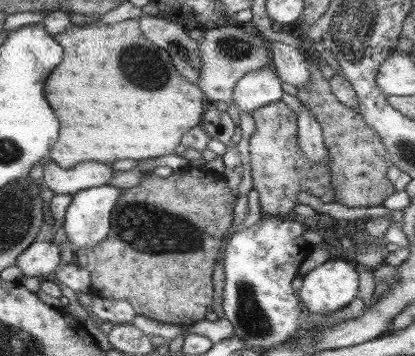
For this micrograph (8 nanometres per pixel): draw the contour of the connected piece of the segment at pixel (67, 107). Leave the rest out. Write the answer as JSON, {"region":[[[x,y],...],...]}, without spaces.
{"region":[[[127,19],[115,24],[101,22],[90,23],[84,26],[70,24],[64,32],[55,34],[53,37],[56,42],[59,42],[63,46],[64,53],[61,63],[49,72],[50,76],[45,80],[44,98],[50,104],[50,108],[56,110],[54,114],[58,118],[58,122],[60,122],[60,138],[54,144],[54,148],[50,150],[52,156],[49,156],[60,168],[69,169],[75,167],[78,165],[78,162],[81,163],[84,160],[98,160],[98,162],[113,163],[116,160],[126,160],[126,158],[140,161],[144,160],[144,158],[158,158],[158,156],[174,154],[175,148],[181,144],[181,138],[184,132],[200,126],[201,120],[203,119],[202,114],[204,114],[202,89],[197,84],[188,82],[176,70],[166,50],[162,50],[156,44],[149,42],[141,31],[139,19]]]}

